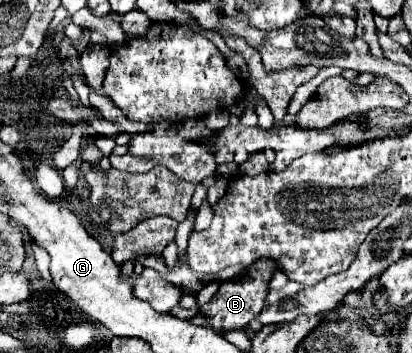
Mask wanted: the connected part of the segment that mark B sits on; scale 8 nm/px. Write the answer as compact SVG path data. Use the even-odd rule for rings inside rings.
M257 261L251 265L251 271L235 281L225 281L221 283L219 291L213 295L213 299L205 305L199 307L199 315L191 319L195 325L205 325L211 327L213 331L235 331L235 329L245 329L245 325L257 317L257 313L265 307L265 297L269 289L269 279L275 273L275 265L271 261Z

